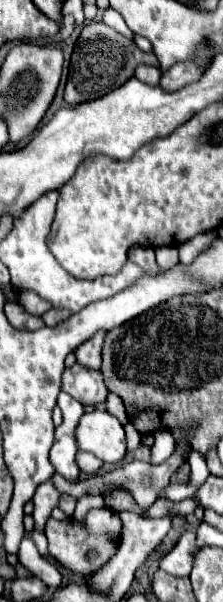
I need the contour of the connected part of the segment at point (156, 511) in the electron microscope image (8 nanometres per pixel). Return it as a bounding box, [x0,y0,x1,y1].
[145,500,173,518]

